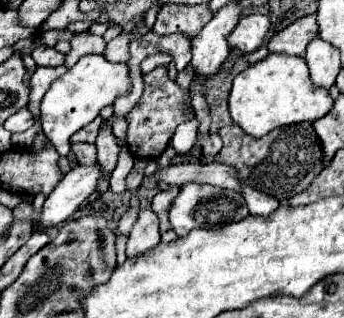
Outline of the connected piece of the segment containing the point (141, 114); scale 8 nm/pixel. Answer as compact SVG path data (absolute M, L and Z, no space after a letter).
M160 66L152 72L144 74L144 94L142 94L140 102L126 116L126 120L128 120L126 144L128 144L130 154L136 160L156 160L156 158L160 158L164 154L164 150L168 148L176 126L194 118L194 114L188 108L190 100L192 100L190 92L180 88L176 82L172 82L168 78L166 66Z

